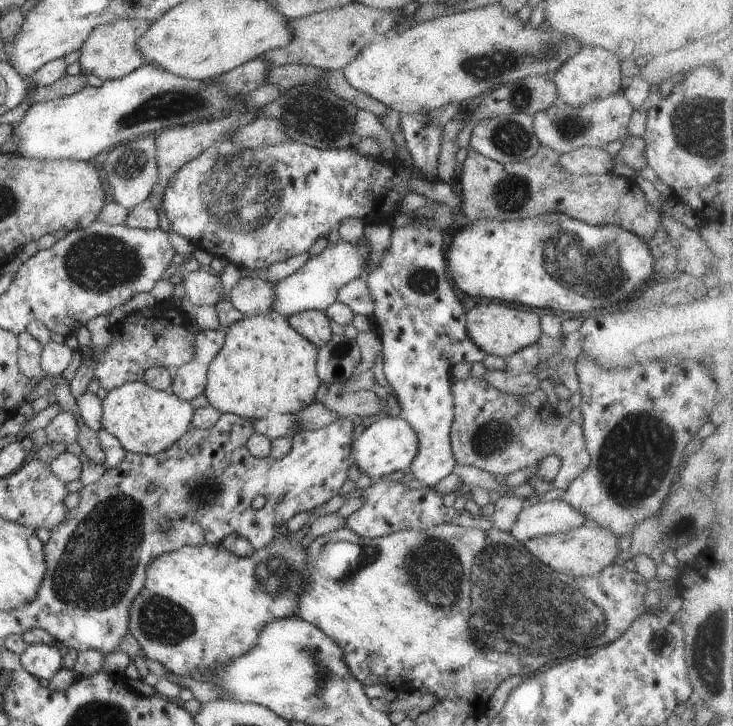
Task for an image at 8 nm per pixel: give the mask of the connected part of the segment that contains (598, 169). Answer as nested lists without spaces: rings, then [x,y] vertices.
[[[582,146],[558,156],[556,166],[571,175],[603,175],[611,172],[611,159],[618,159],[609,155],[601,147]]]

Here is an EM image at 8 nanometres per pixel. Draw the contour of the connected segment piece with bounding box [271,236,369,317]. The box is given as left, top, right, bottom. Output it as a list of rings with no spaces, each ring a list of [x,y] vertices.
[[[366,236],[359,242],[349,244],[337,240],[335,244],[328,244],[319,254],[309,257],[306,262],[289,276],[275,281],[273,286],[273,304],[271,311],[289,317],[291,314],[306,310],[324,310],[336,301],[339,288],[354,278],[363,277],[365,258],[369,254],[369,244]]]

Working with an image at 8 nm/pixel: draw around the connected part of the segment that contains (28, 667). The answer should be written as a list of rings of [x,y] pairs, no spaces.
[[[34,643],[18,656],[23,671],[35,679],[51,679],[51,676],[62,669],[62,659],[54,645],[46,646]]]

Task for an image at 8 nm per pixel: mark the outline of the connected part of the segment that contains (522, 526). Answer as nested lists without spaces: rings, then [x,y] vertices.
[[[563,500],[537,502],[533,506],[524,507],[508,531],[515,540],[521,543],[540,535],[568,532],[581,527],[585,518],[573,511]]]

